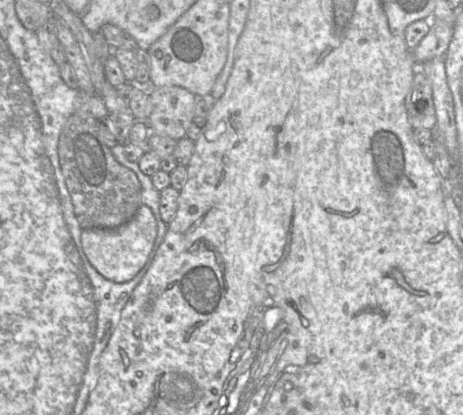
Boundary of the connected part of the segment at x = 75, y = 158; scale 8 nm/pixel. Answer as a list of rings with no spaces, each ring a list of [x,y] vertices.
[[[88,111],[73,113],[65,123],[59,137],[58,156],[65,184],[71,197],[74,213],[80,227],[117,228],[129,222],[142,205],[142,187],[136,174],[114,157],[111,146],[116,142],[107,132],[102,121]]]

